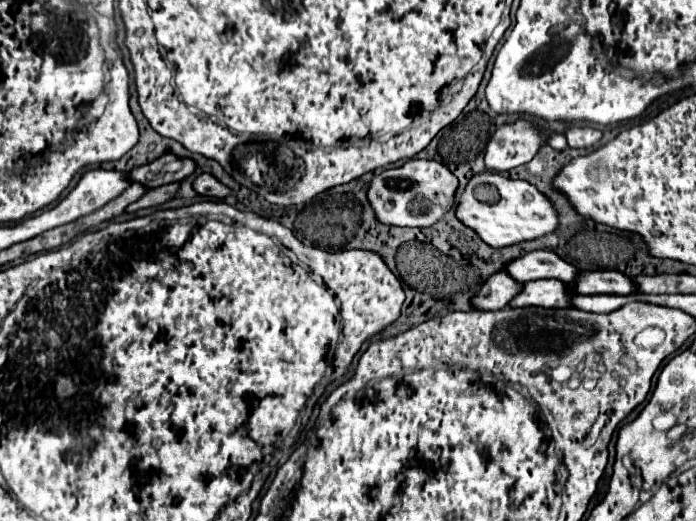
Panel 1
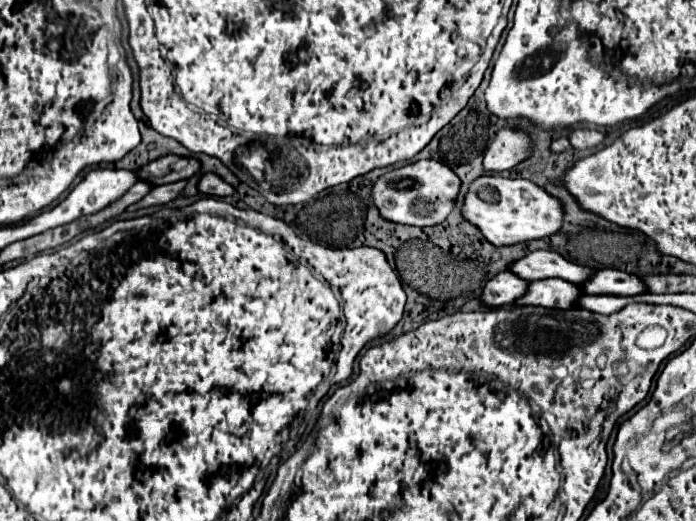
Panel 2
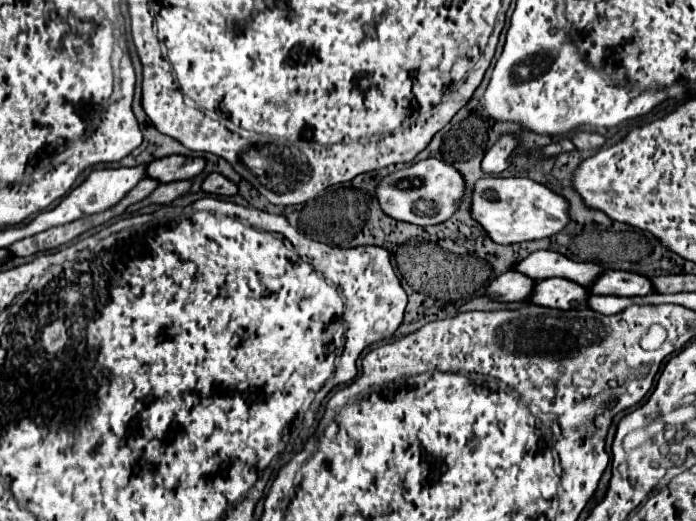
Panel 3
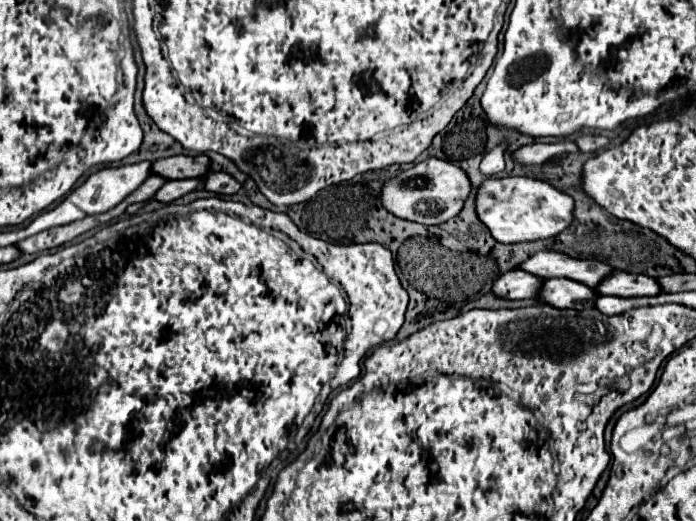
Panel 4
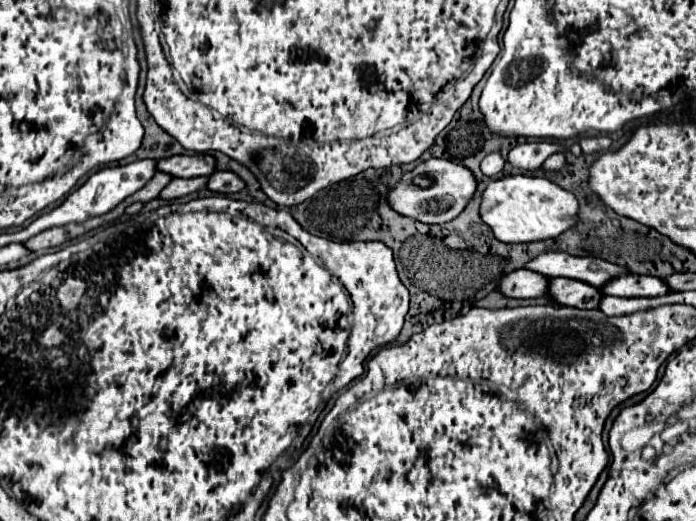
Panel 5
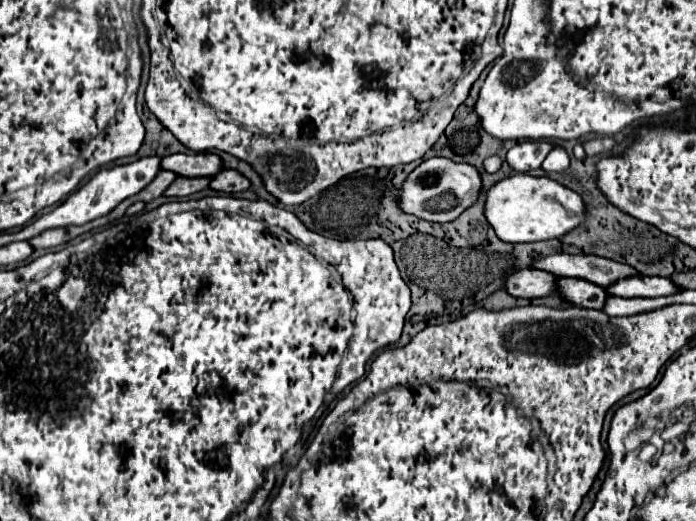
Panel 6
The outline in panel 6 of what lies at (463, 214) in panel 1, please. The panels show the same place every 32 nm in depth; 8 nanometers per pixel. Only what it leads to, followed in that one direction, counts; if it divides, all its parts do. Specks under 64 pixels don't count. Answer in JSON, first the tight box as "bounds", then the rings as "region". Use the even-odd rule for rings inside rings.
{"bounds":[484,174,584,244],"region":[[[514,174],[496,182],[486,192],[484,216],[500,240],[512,244],[536,242],[560,238],[568,230],[580,226],[584,222],[584,202],[576,192],[564,188],[562,184],[546,176]]]}

